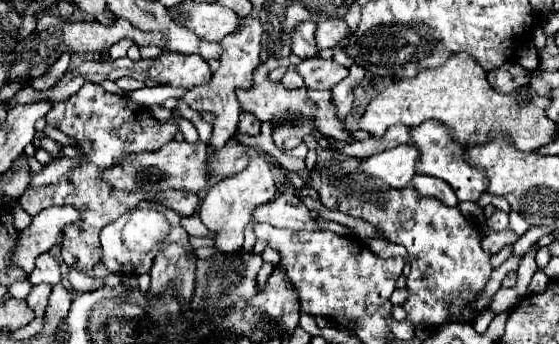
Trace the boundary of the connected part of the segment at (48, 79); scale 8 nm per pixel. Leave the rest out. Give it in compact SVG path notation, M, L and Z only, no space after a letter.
M64 54L44 76L40 76L38 80L32 82L32 88L34 90L48 90L48 88L56 86L56 82L66 74L66 70L70 66L70 58L72 58L72 54Z

